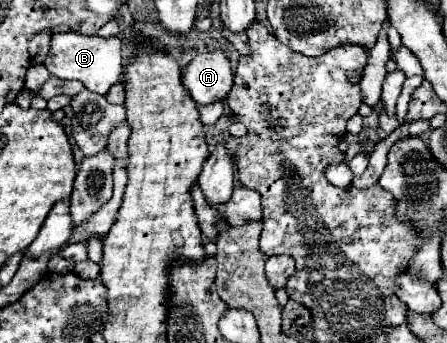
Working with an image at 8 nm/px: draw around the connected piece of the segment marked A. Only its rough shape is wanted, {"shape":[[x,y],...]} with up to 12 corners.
{"shape":[[225,52],[191,60],[181,82],[199,106],[227,98],[233,70]]}

